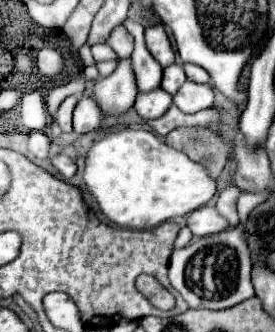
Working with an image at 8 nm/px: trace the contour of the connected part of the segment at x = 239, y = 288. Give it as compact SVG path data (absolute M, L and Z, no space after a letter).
M245 221L217 235L201 237L183 249L175 249L169 261L169 281L187 301L189 309L227 309L255 295L251 285L251 253L245 237Z

